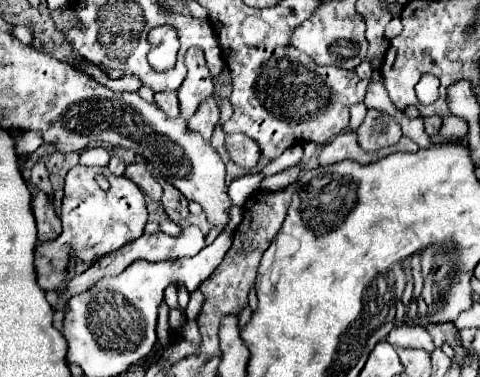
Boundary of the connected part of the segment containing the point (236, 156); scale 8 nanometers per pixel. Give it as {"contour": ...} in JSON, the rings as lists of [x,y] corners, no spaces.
{"contour":[[[228,134],[226,136],[226,148],[230,152],[230,158],[234,164],[238,164],[244,170],[252,170],[258,160],[260,160],[260,152],[258,146],[254,144],[254,140],[250,140],[248,136],[242,134]]]}

